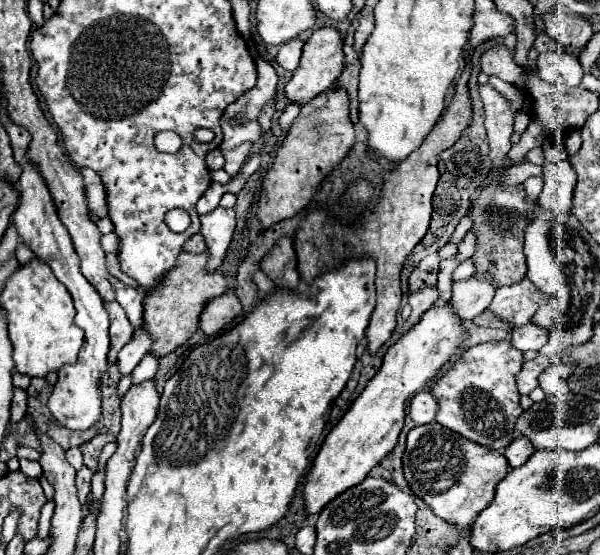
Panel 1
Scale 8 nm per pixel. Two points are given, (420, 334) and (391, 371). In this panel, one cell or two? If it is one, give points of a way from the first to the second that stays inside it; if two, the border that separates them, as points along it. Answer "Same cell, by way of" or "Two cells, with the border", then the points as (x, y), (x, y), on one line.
Same cell, by way of (401, 358)

